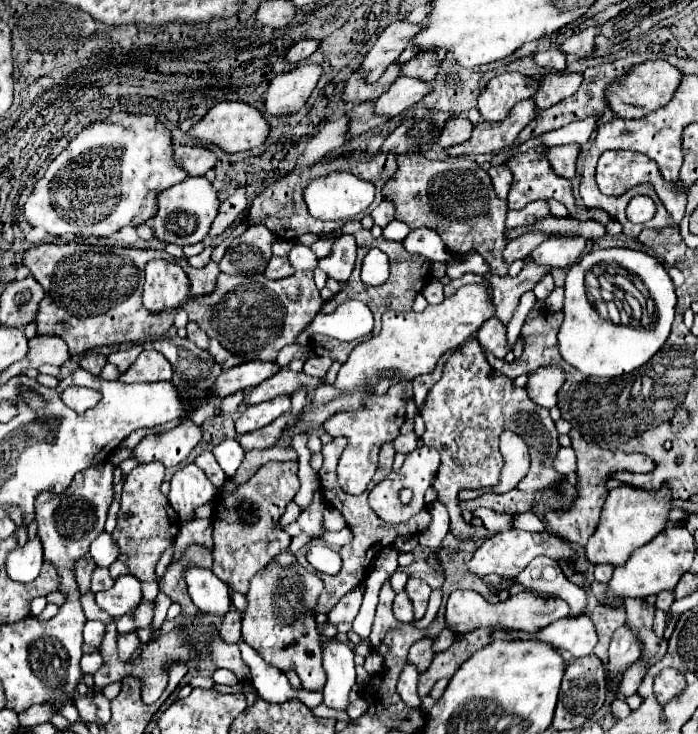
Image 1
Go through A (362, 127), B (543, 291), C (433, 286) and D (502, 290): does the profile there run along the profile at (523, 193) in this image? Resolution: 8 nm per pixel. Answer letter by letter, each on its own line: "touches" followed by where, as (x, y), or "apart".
A: apart
B: apart
C: apart
D: apart

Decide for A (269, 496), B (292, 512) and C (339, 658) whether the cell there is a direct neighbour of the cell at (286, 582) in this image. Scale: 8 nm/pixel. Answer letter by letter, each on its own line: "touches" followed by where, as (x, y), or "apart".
A: touches (263, 568)
B: apart
C: touches (322, 663)

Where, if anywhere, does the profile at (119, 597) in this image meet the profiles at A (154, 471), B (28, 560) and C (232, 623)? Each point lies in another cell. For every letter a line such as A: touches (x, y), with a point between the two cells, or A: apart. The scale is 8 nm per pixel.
A: touches (129, 574)
B: apart
C: apart

